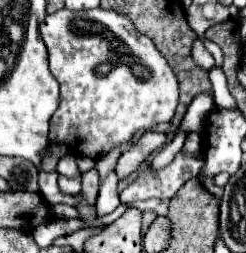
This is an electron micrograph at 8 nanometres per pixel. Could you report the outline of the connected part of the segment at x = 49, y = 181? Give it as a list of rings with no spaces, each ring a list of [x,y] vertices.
[[[40,171],[40,193],[42,197],[50,203],[50,205],[56,205],[56,203],[68,203],[68,205],[76,205],[78,199],[76,197],[68,197],[68,195],[62,195],[58,191],[58,185],[56,185],[56,179],[58,179],[58,173],[52,171],[52,173],[44,173]]]

